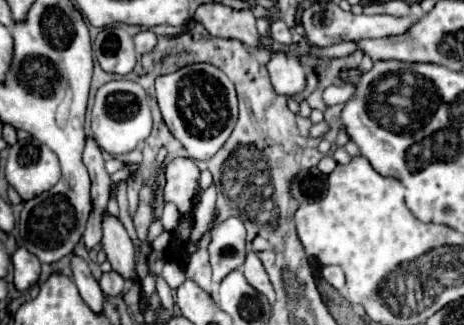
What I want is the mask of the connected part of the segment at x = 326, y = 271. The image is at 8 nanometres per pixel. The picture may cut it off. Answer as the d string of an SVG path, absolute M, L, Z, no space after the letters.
M323 266L321 268L321 276L335 288L335 290L341 290L345 286L345 274L339 266Z

